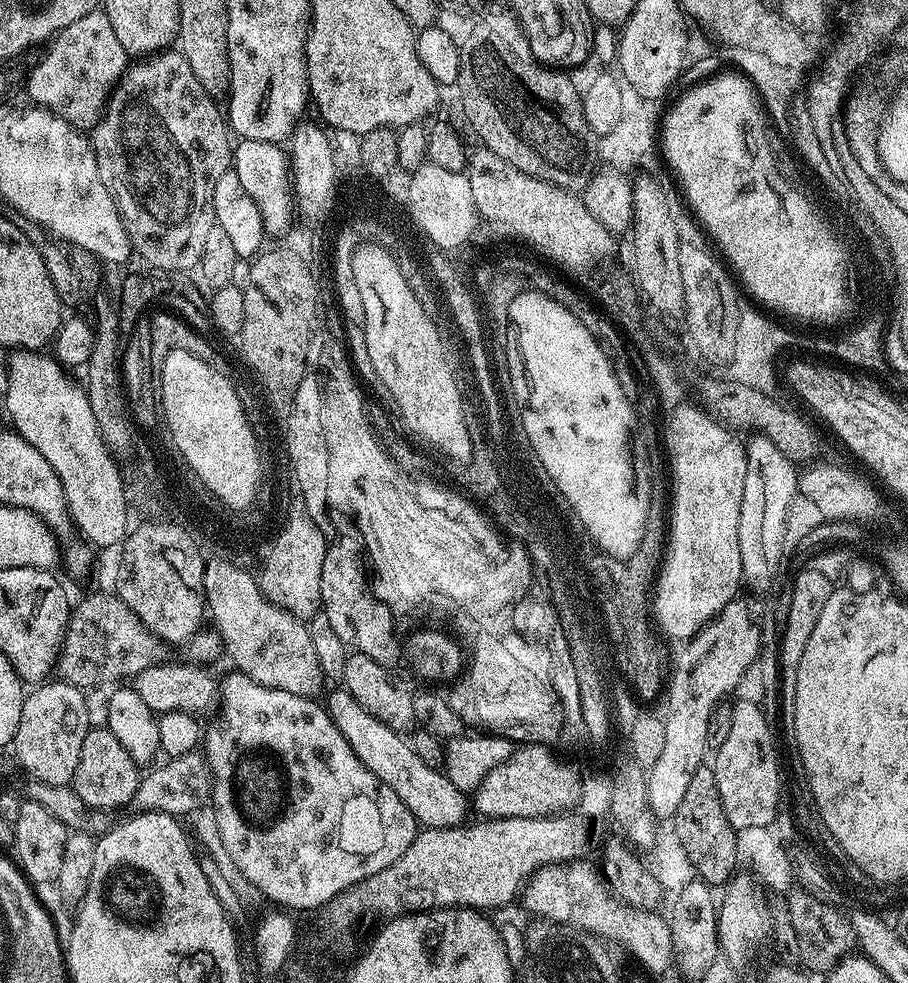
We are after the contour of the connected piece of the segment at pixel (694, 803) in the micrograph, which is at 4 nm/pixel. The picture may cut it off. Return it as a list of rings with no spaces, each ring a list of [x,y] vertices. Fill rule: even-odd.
[[[701,766],[694,770],[694,778],[686,786],[686,795],[678,802],[674,817],[674,835],[684,840],[688,848],[686,858],[695,865],[695,875],[711,886],[724,886],[737,871],[738,863],[735,854],[736,829],[730,826],[726,810],[722,810],[722,798],[718,794],[718,778],[712,766]]]

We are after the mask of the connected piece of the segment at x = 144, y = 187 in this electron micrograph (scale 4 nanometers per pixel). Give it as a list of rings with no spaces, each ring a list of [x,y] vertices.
[[[165,50],[149,55],[147,58],[137,59],[129,63],[124,69],[122,78],[112,89],[108,103],[104,105],[104,112],[96,127],[91,129],[90,143],[94,150],[94,158],[98,162],[98,174],[102,174],[102,182],[112,192],[114,202],[120,211],[120,217],[124,219],[124,229],[132,247],[140,248],[144,256],[155,264],[163,264],[164,267],[184,267],[192,264],[200,255],[200,250],[206,246],[206,238],[210,230],[216,227],[216,215],[214,214],[214,186],[218,186],[218,178],[226,174],[232,168],[233,141],[228,141],[230,129],[222,115],[222,108],[215,104],[213,93],[208,92],[198,78],[194,78],[194,70],[190,70],[190,62],[178,50]]]

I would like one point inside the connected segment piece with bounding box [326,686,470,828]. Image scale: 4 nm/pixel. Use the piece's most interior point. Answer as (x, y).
(435, 802)

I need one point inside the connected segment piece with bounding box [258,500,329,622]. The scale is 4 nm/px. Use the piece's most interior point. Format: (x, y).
(292, 576)

